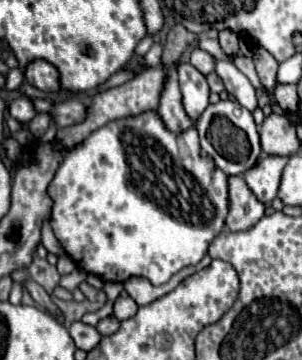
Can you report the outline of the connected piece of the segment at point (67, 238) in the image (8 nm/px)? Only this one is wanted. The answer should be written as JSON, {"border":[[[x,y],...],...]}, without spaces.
{"border":[[[155,111],[137,115],[137,117],[127,117],[127,119],[117,119],[111,121],[99,129],[95,129],[79,147],[75,147],[59,165],[55,179],[49,185],[49,197],[53,199],[53,209],[51,209],[51,227],[55,237],[61,241],[65,251],[71,255],[71,259],[87,273],[99,275],[103,281],[127,281],[129,277],[145,277],[153,285],[163,285],[169,281],[171,275],[181,271],[183,267],[197,265],[203,255],[207,255],[209,243],[221,233],[227,217],[227,177],[223,171],[215,169],[213,161],[209,157],[201,157],[201,145],[199,145],[199,135],[197,129],[191,127],[183,133],[171,133],[165,129],[161,117]]]}

